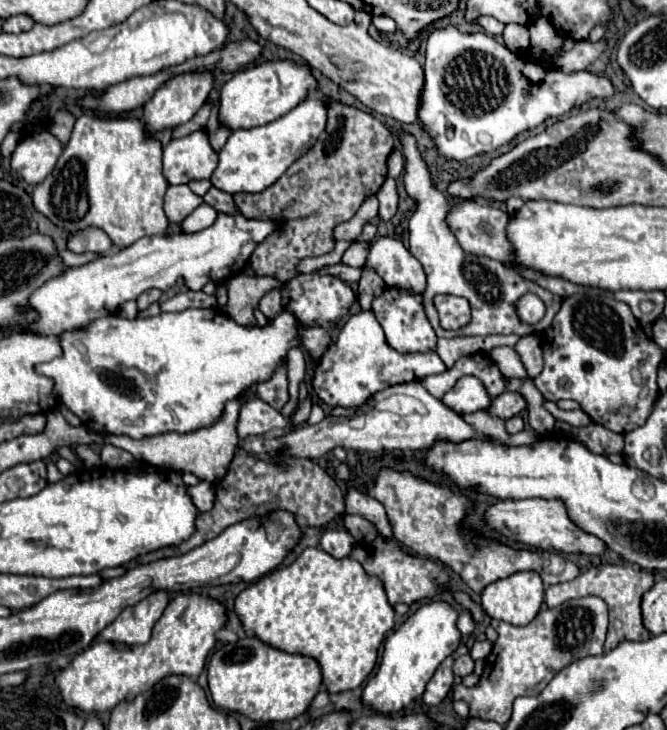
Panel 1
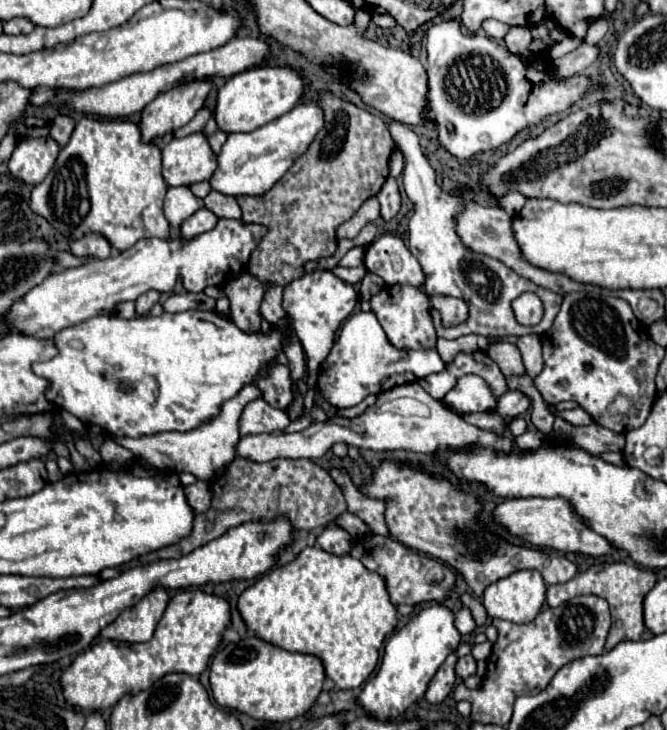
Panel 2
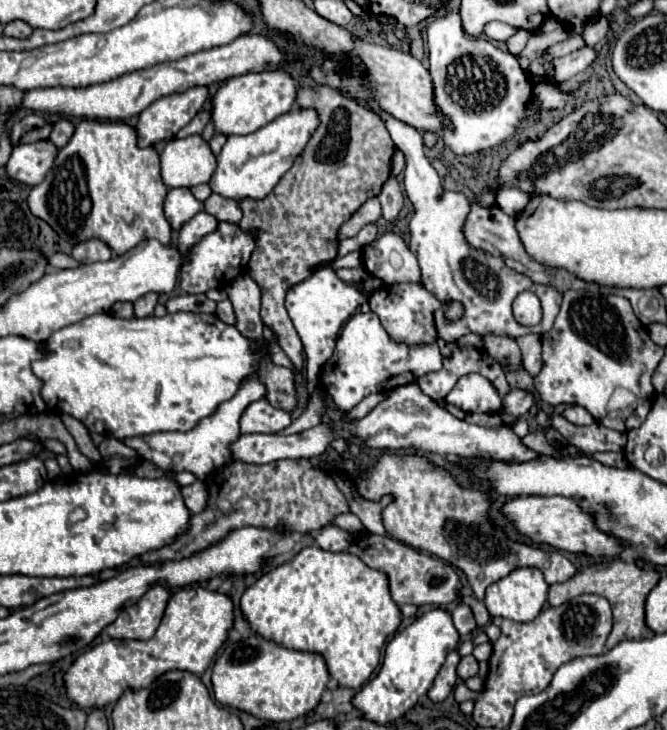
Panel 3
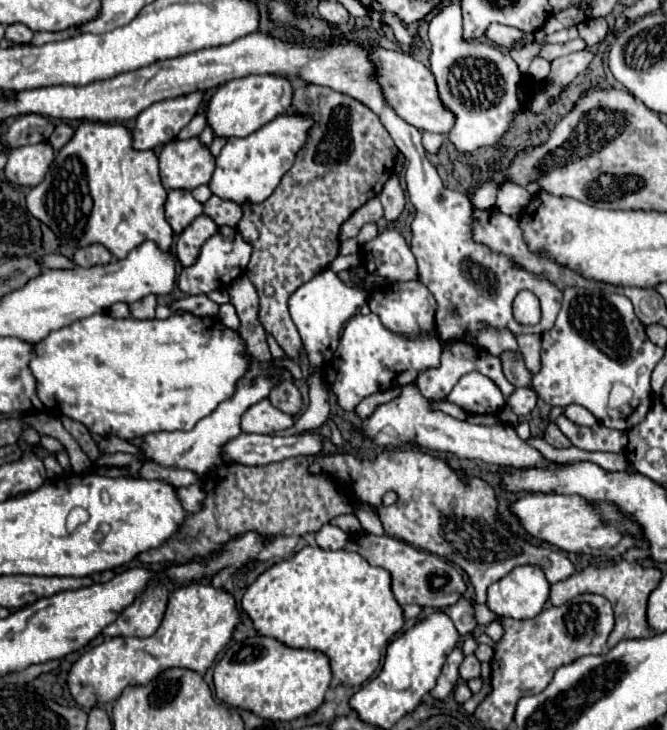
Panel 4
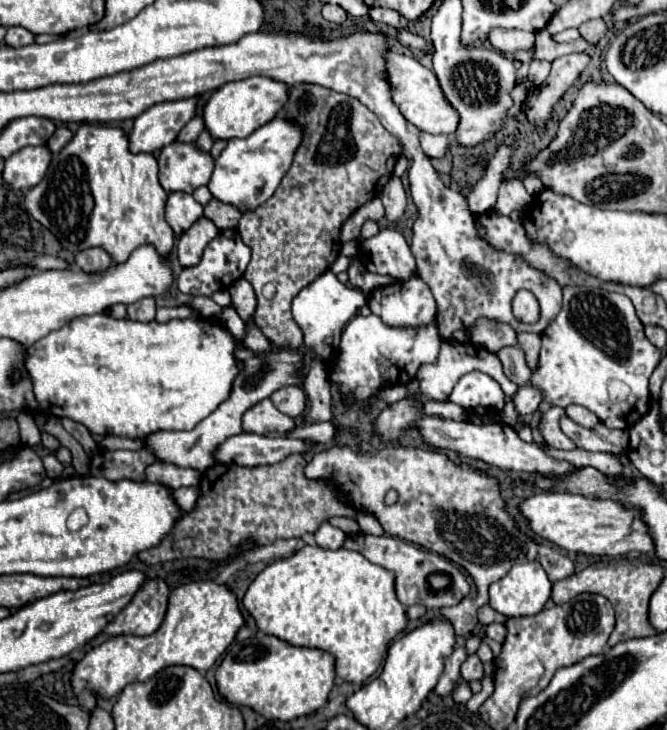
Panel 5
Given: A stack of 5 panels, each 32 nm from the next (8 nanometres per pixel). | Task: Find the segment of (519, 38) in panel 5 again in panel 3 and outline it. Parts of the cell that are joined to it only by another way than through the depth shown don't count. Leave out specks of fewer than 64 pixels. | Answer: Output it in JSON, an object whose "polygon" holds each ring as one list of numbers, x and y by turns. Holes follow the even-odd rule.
{"polygon":[[488,22,484,26,484,32,486,32,486,38,490,40,496,40,496,42,506,42,516,30,504,22]]}

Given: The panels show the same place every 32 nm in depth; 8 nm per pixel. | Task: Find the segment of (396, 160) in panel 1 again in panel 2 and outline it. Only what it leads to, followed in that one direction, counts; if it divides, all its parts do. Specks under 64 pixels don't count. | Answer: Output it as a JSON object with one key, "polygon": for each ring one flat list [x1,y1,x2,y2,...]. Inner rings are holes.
{"polygon":[[394,150,389,160,389,176,394,178,399,177,404,170,404,156,400,150]]}

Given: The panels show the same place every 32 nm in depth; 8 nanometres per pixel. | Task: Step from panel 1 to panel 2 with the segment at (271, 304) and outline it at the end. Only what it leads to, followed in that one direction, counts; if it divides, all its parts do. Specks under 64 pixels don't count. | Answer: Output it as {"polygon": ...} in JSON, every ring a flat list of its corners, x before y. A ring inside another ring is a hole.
{"polygon":[[330,92,320,96,320,106,324,110,326,124,310,144,310,148,292,164,292,168,264,194,264,196,236,196,238,206,242,208,242,220,244,222,258,222,268,226,268,234,258,242,256,250,250,256,250,274,256,276,258,280,272,282,272,288,266,290,262,304,260,304,260,314,270,322,278,322,284,318,284,308,282,308,282,290,286,284,292,280,304,276,302,266,310,260,318,260,322,256,332,256,336,252,336,228,350,220,356,210,362,206,364,200,376,196,388,176,388,158,394,150,394,140,382,122,372,112,366,112,342,98,332,96]]}

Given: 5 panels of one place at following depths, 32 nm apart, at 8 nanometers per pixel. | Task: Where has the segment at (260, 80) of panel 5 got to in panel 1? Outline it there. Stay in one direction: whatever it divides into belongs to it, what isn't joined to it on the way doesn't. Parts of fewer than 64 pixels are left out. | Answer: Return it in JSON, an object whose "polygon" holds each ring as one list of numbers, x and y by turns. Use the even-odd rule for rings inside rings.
{"polygon":[[274,60,274,62,260,62,238,70,222,88,220,94,220,122,230,126,232,130,238,128,254,128,264,126,294,106,308,98,308,92,318,86,318,80,312,74,308,64,298,64,292,60]]}

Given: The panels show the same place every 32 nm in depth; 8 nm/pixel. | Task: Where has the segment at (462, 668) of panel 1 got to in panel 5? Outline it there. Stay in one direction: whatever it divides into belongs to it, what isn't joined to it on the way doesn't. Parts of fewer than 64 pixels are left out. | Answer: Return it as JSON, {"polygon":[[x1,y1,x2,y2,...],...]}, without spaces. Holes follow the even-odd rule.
{"polygon":[[472,654,472,656,468,656,466,660,464,660,464,664,462,664,462,668,460,668,460,674,462,674,462,678,466,680,466,682,470,682,470,680,480,680,482,678,482,662,480,662,480,658,476,656,476,654]]}

